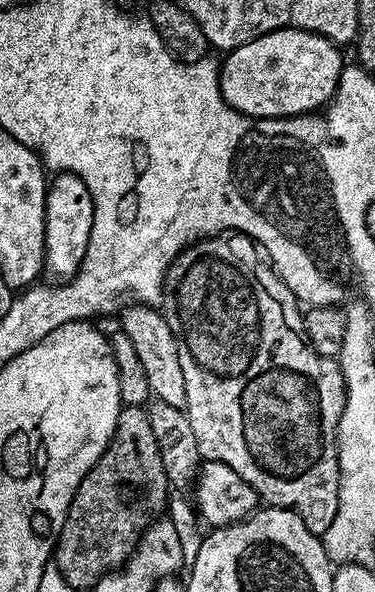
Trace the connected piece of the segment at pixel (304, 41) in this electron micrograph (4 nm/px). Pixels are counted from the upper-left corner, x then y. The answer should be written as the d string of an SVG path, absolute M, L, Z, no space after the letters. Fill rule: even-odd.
M279 28L270 34L262 34L258 38L254 38L250 42L246 42L242 46L231 49L227 53L228 56L222 60L220 64L220 93L222 98L234 110L238 110L247 116L254 116L258 120L265 120L266 118L278 118L279 116L306 116L315 113L317 110L323 109L331 100L332 95L336 93L336 87L340 81L340 75L346 63L345 57L340 57L341 49L333 44L327 36L319 36L317 32L307 32L301 28Z

